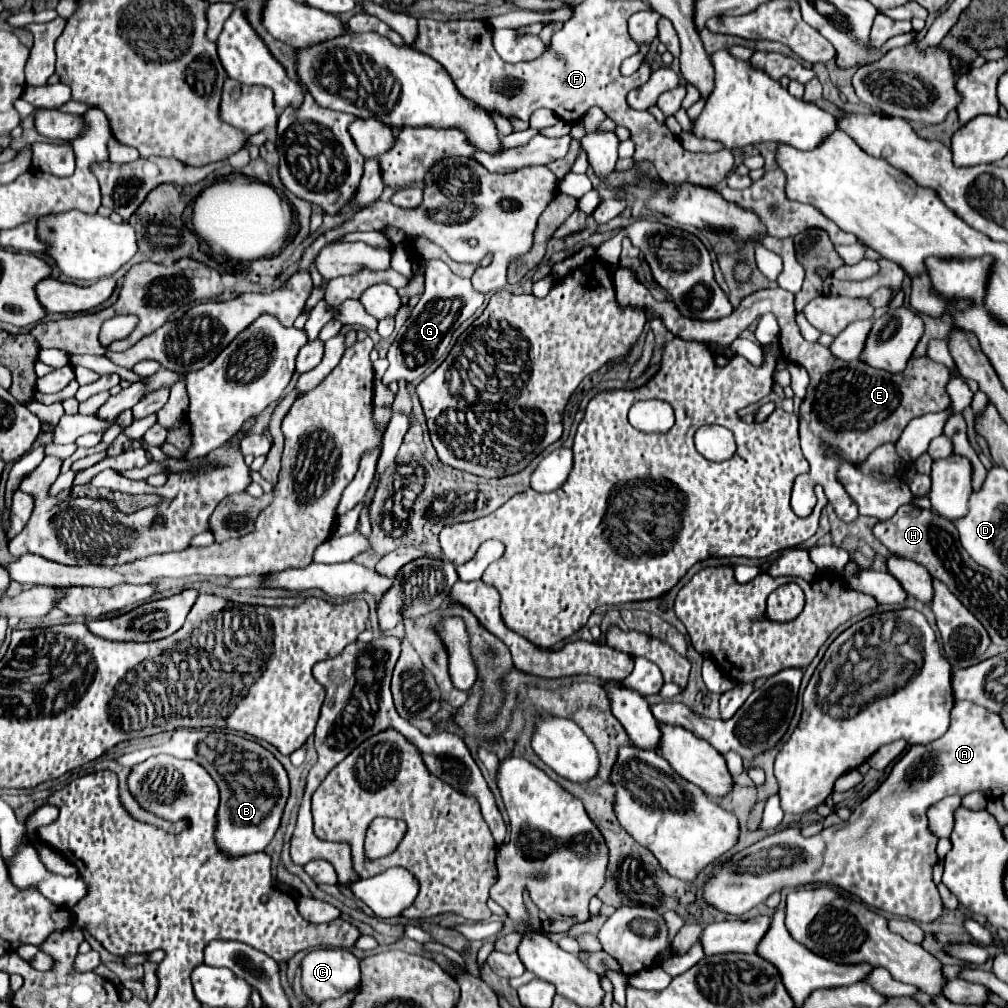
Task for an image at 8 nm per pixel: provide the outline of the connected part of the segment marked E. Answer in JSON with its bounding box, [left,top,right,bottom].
[612,266,952,522]

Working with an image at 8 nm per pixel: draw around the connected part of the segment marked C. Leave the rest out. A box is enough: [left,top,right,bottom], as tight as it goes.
[302,948,360,1004]

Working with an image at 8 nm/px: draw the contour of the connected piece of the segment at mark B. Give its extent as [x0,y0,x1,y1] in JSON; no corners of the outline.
[150,728,290,858]

